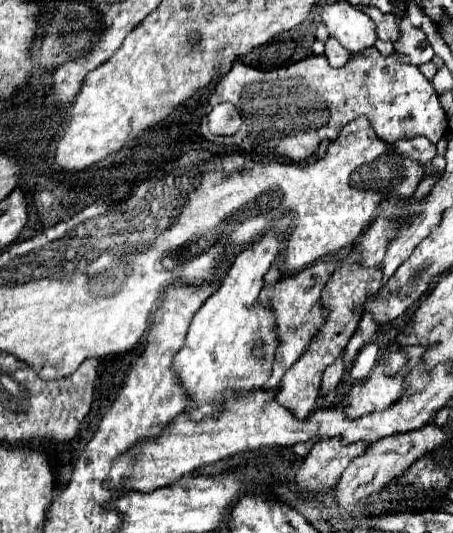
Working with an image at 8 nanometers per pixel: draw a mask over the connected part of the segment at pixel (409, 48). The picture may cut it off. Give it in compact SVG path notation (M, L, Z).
M408 16L406 18L396 18L398 26L400 26L400 40L396 42L396 54L400 56L402 62L406 64L414 64L414 66L422 66L426 62L432 60L434 52L432 46L426 38L426 34L414 26L410 26Z

